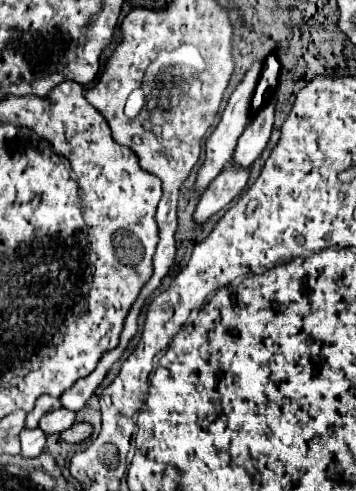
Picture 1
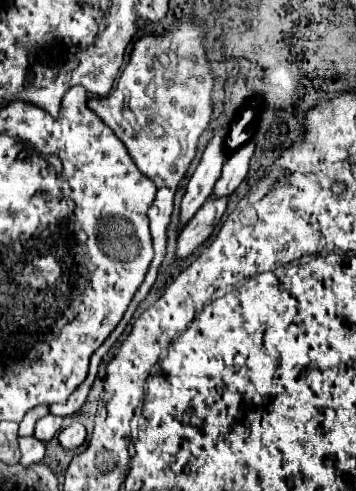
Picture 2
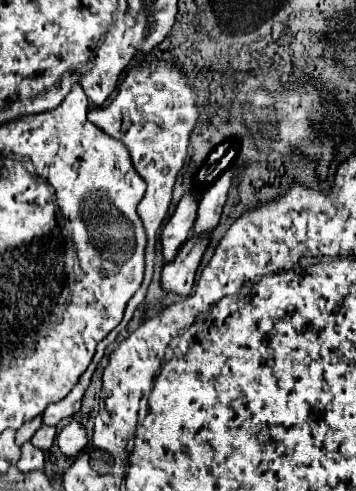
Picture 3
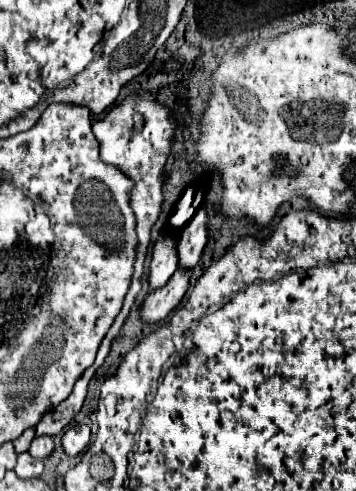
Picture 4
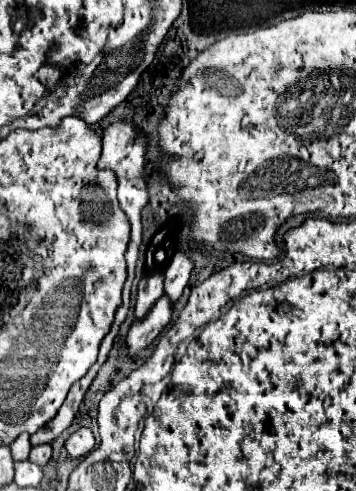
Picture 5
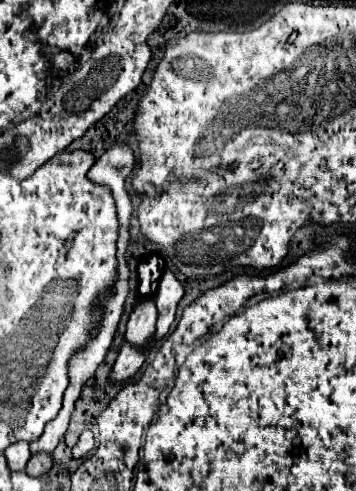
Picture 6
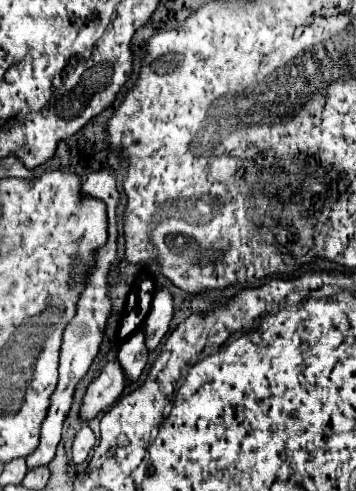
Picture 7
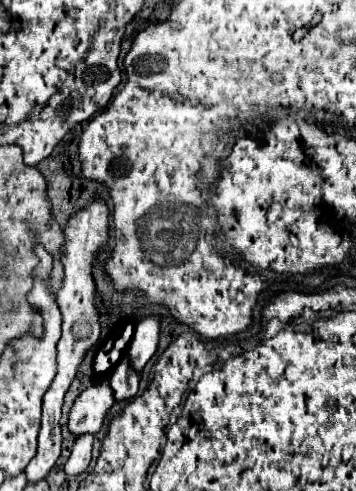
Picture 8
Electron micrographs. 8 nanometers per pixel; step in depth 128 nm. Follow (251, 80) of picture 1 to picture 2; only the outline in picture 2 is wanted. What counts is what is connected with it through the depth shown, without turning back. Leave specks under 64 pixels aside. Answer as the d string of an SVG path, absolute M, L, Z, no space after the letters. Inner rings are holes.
M224 124L222 130L214 134L214 138L208 142L204 156L186 186L186 194L182 198L182 212L180 212L182 224L186 224L196 214L196 210L210 198L212 188L220 178L222 166L226 162L224 152L220 152L220 140L224 140L224 132L228 132L228 124Z

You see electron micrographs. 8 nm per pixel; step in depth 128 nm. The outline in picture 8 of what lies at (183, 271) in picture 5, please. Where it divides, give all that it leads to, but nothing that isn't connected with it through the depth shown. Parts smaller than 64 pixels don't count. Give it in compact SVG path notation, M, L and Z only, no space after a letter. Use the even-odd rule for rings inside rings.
M152 314L152 316L142 318L136 324L132 342L128 344L128 356L130 356L130 362L136 370L142 370L144 364L154 356L154 352L158 348L160 320L162 320L162 316Z

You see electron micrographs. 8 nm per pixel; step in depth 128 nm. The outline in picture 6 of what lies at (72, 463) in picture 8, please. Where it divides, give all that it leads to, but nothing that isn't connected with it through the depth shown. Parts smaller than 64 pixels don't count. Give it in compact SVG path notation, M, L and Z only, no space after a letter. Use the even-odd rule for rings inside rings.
M84 430L84 432L80 434L76 446L72 448L72 454L74 454L74 458L84 458L84 456L88 456L92 450L94 450L94 436L92 436L90 430Z

